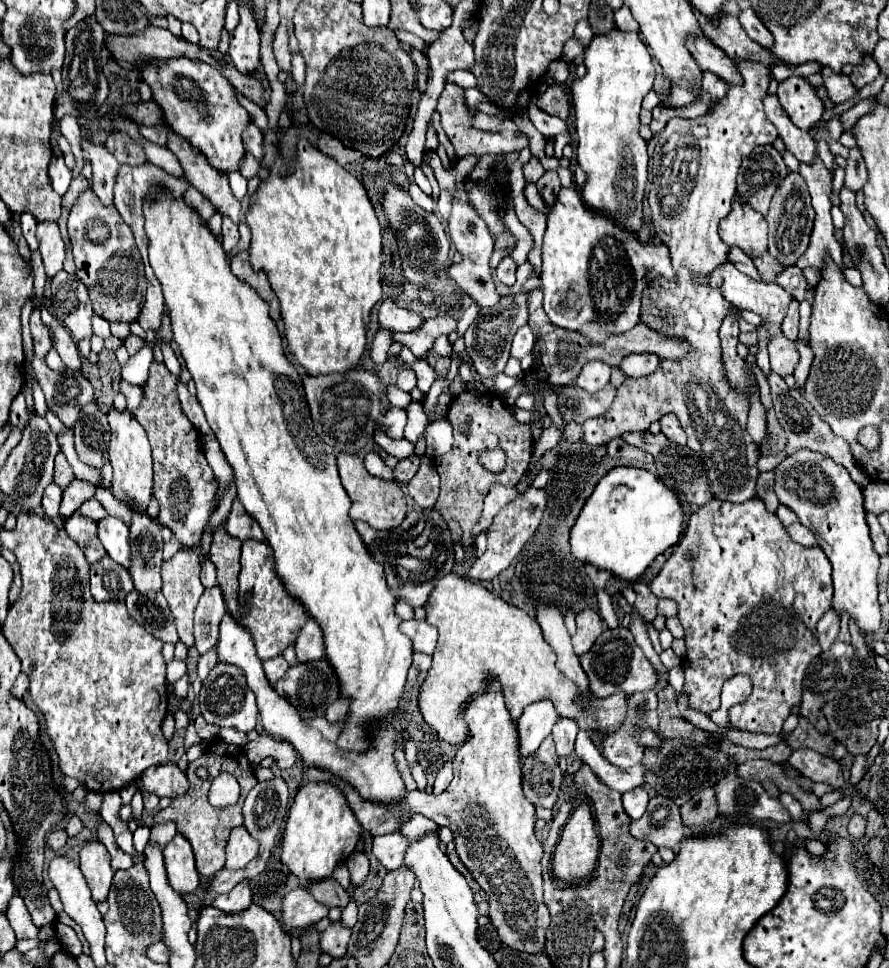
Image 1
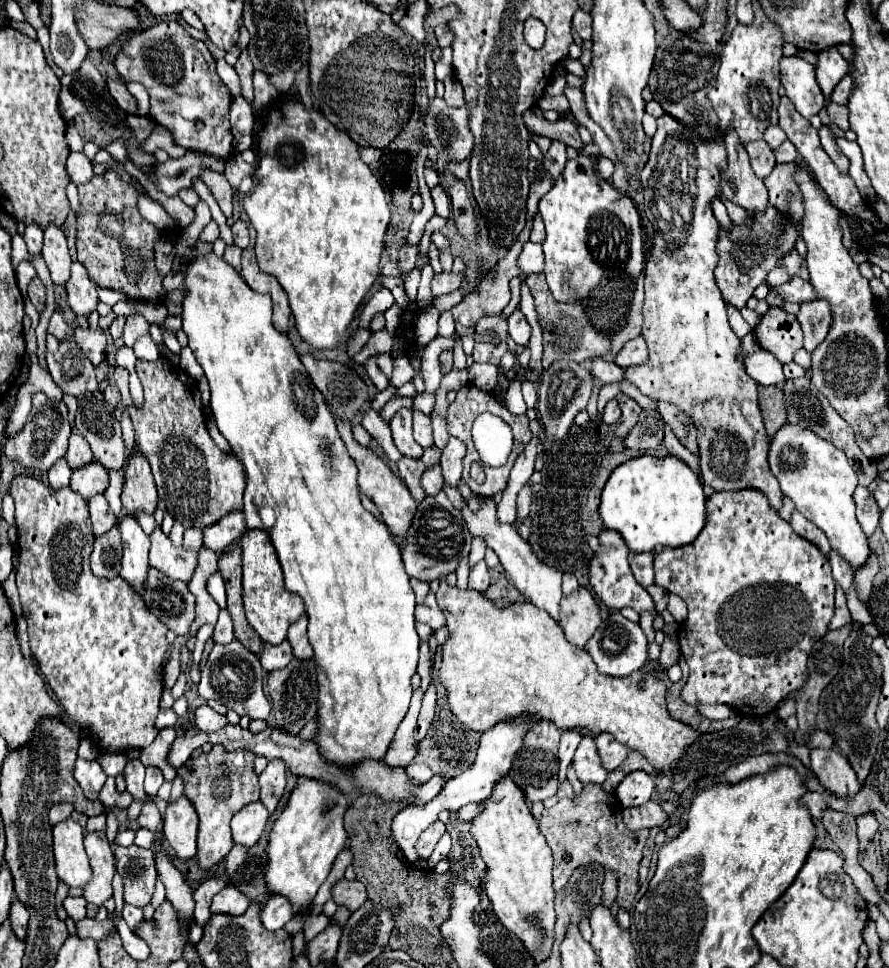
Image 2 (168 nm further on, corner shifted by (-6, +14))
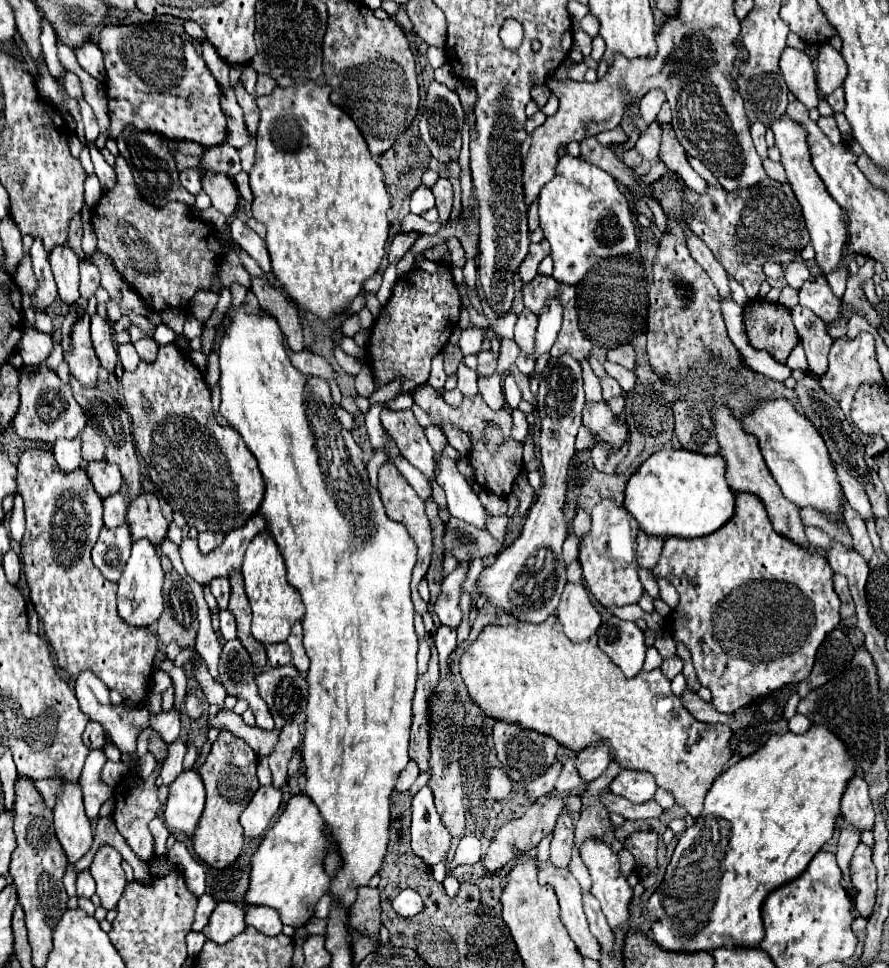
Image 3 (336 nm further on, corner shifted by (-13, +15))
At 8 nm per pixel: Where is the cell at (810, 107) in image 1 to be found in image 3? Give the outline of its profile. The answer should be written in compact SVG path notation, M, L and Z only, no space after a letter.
M785 48L781 54L781 74L787 82L787 88L795 94L799 102L807 106L807 110L817 108L821 96L817 90L817 80L815 80L815 70L811 64L811 58L795 48Z

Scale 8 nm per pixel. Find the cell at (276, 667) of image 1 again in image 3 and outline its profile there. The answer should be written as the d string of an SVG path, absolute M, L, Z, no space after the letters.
M287 642L267 646L267 658L269 658L269 664L271 664L271 666L287 666L287 664L291 664L291 660L293 660Z

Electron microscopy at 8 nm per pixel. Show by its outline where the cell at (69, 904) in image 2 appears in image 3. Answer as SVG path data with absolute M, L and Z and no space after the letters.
M89 870L77 876L77 896L85 896L91 898L95 894L95 880L91 878Z

